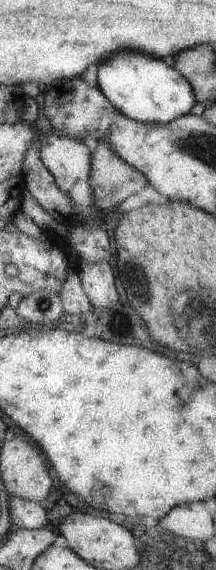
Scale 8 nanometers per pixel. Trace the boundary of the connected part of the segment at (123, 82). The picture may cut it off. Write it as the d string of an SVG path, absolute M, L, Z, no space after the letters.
M118 49L104 63L98 65L96 75L95 85L114 109L139 122L169 122L189 113L190 108L197 102L186 79L162 58L148 53Z

